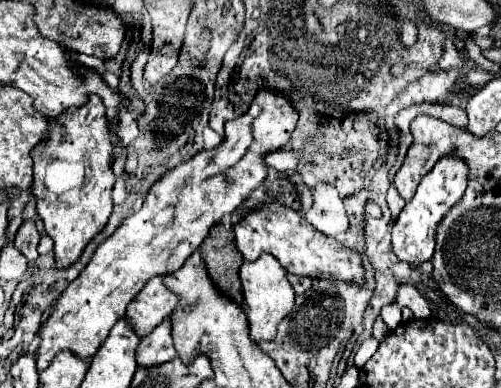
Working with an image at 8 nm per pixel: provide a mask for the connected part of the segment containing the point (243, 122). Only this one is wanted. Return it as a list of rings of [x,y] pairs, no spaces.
[[[263,88],[241,118],[225,124],[225,140],[221,146],[213,150],[201,150],[189,162],[175,166],[163,178],[159,178],[141,210],[127,218],[121,228],[117,228],[97,246],[93,258],[83,268],[79,278],[75,278],[55,300],[55,310],[39,328],[41,342],[35,354],[37,370],[45,370],[45,366],[49,366],[55,354],[61,350],[71,350],[75,356],[89,360],[105,342],[109,330],[123,316],[139,338],[151,334],[153,328],[159,326],[177,304],[177,296],[165,290],[161,274],[177,272],[193,254],[193,250],[201,246],[209,228],[221,222],[225,214],[235,212],[231,222],[237,222],[241,214],[261,206],[259,200],[249,200],[245,204],[243,200],[249,196],[249,192],[263,184],[267,176],[267,164],[263,156],[289,142],[297,118],[299,114],[285,96]]]

